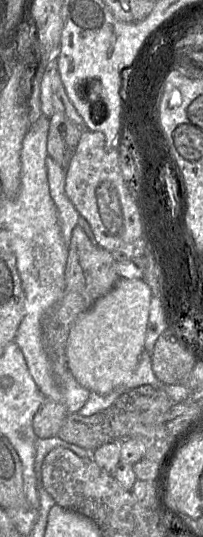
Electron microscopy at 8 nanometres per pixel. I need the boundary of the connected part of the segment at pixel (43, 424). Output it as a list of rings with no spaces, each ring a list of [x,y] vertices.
[[[46,399],[33,417],[33,430],[38,438],[57,436],[68,415],[66,406],[52,399]]]

